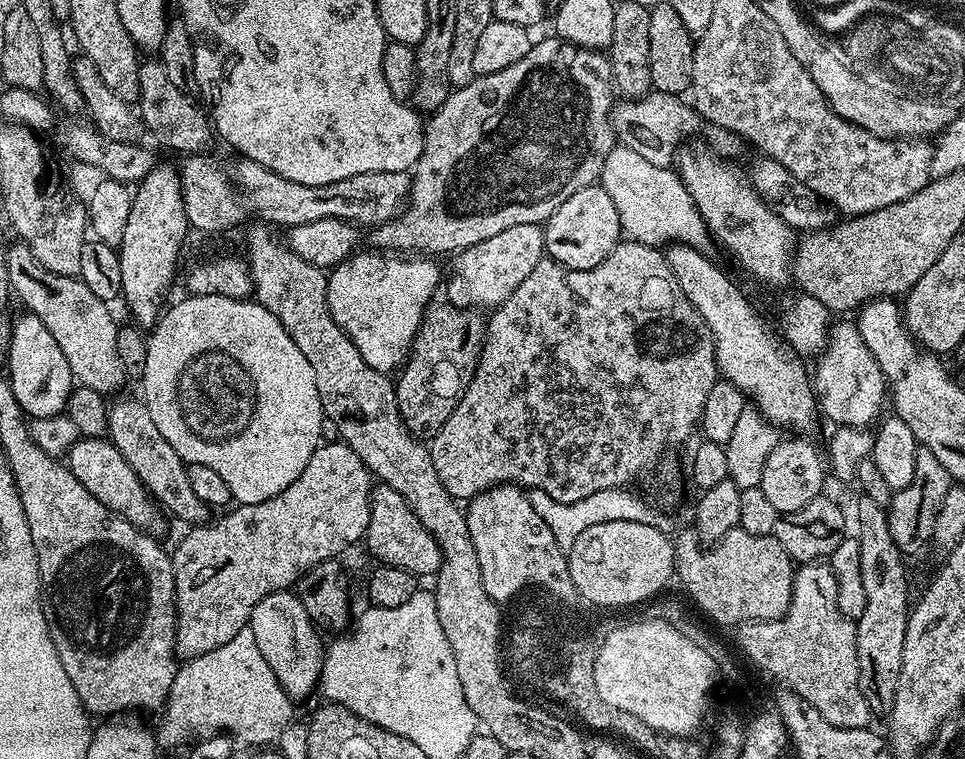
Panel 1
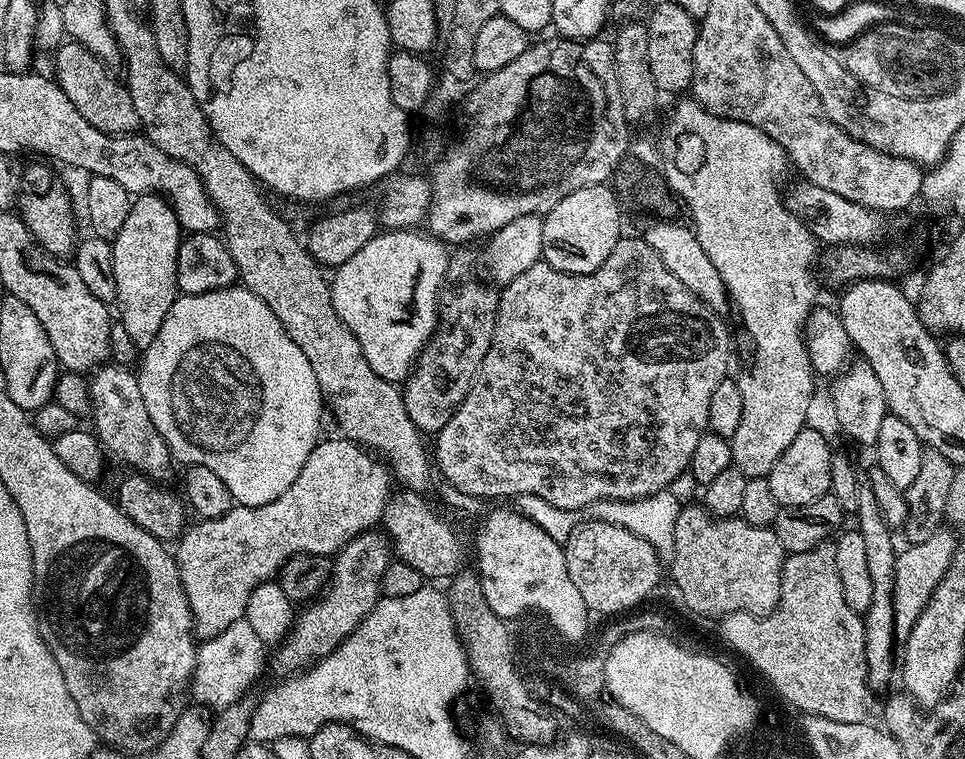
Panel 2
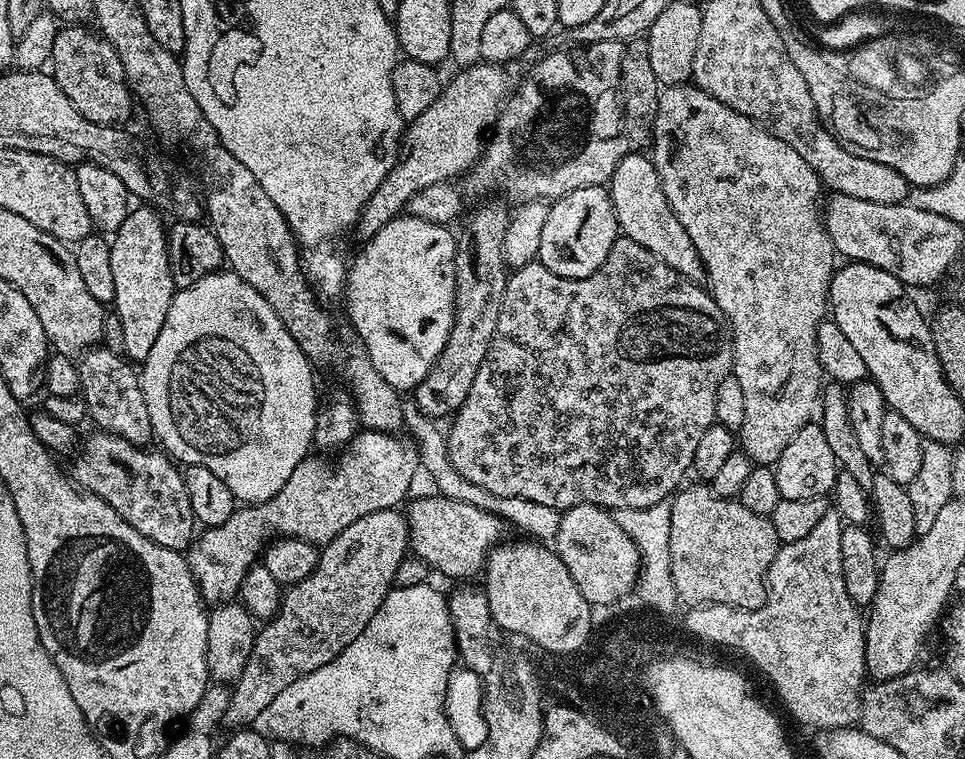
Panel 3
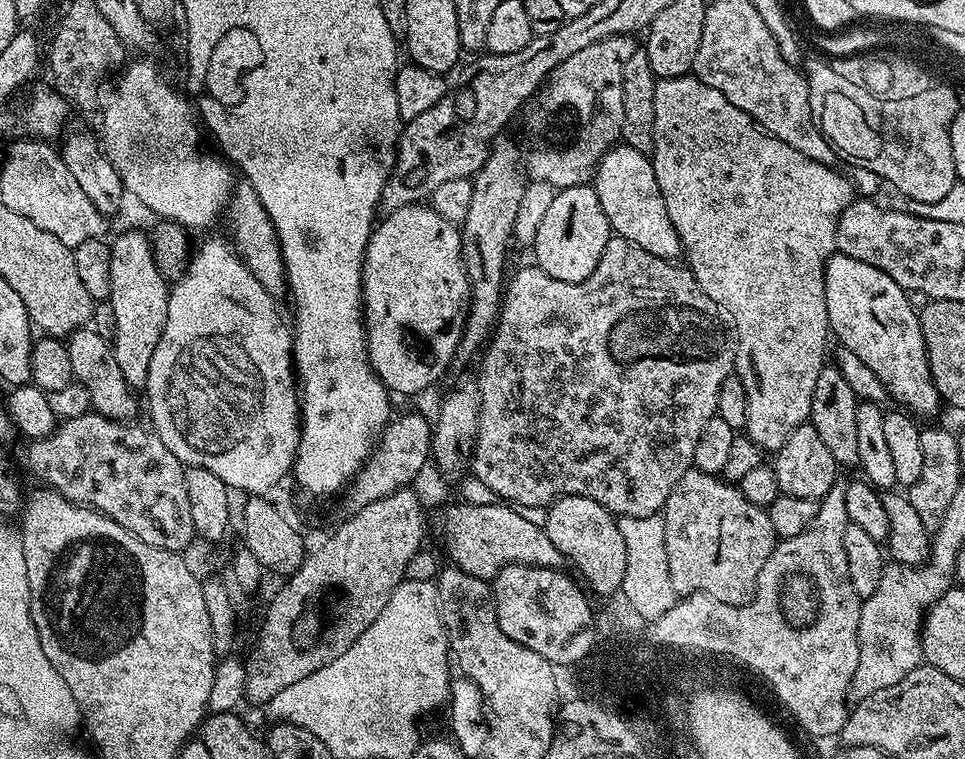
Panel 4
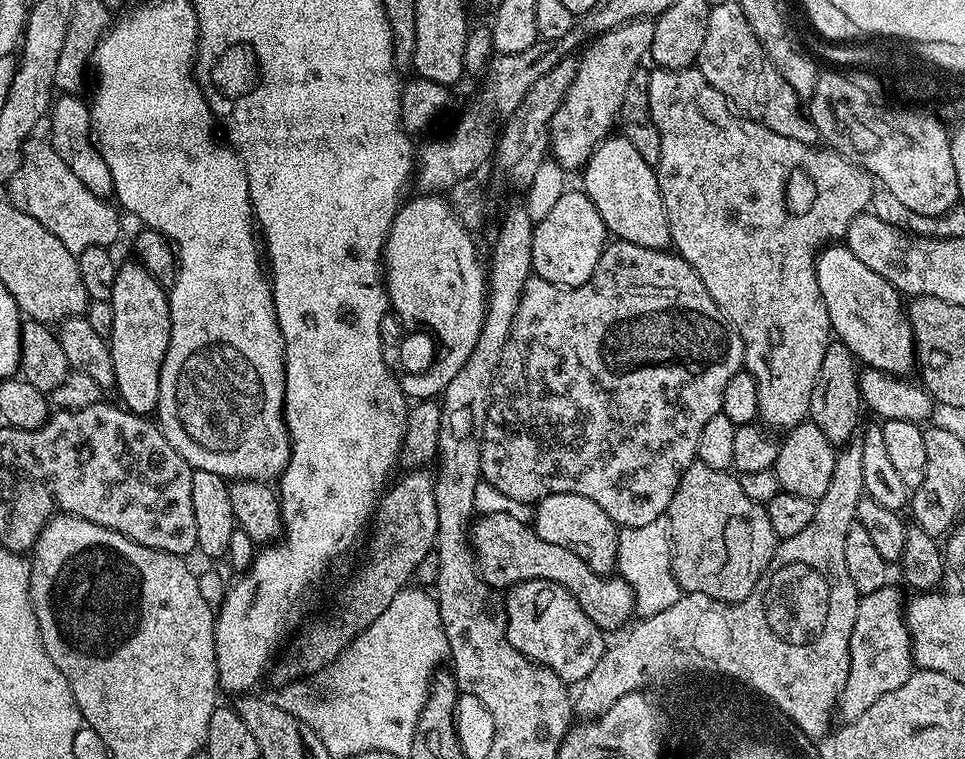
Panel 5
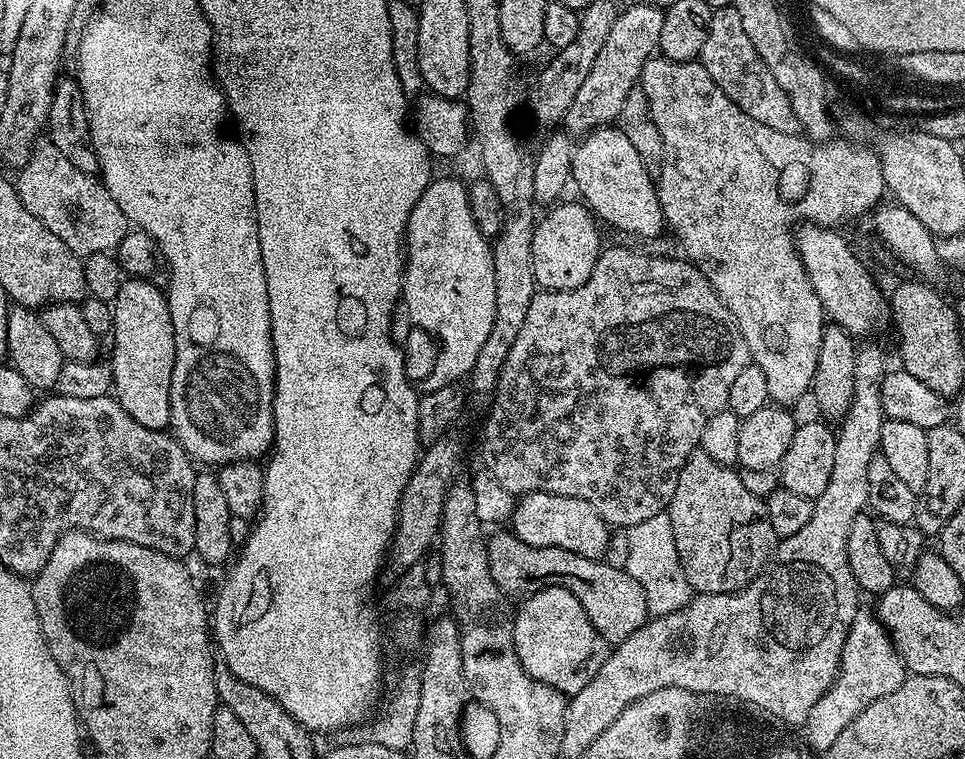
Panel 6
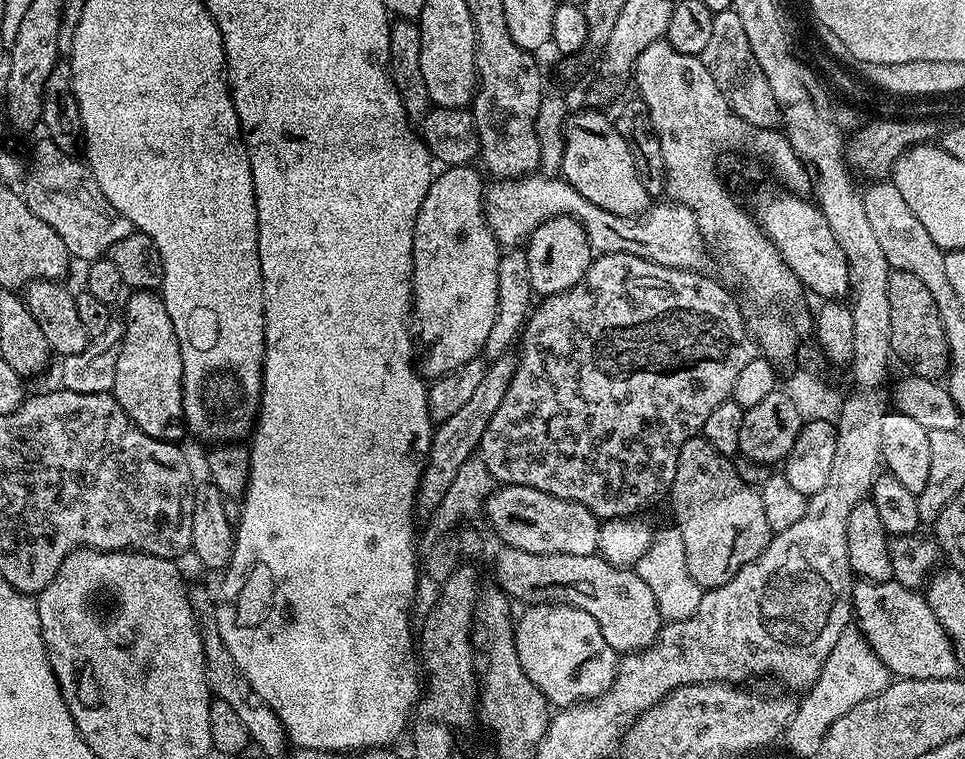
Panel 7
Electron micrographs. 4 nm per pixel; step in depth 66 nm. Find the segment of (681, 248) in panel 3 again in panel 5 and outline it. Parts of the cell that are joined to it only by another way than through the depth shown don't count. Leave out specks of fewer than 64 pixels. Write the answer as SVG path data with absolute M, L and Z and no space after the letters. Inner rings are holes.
M612 134L603 140L584 165L582 175L582 190L590 202L594 202L598 214L602 214L602 222L615 239L661 250L671 245L670 222L666 218L655 167L645 162L624 136Z

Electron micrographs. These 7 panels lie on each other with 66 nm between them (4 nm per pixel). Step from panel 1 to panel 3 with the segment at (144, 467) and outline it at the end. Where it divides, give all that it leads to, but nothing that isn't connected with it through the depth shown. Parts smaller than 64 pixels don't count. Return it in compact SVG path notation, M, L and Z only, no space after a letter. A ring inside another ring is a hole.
M103 346L89 348L83 353L79 357L78 367L79 395L83 399L87 419L92 419L101 432L109 432L131 444L147 445L153 439L150 410L146 410L146 398L142 398L137 369L121 353Z

